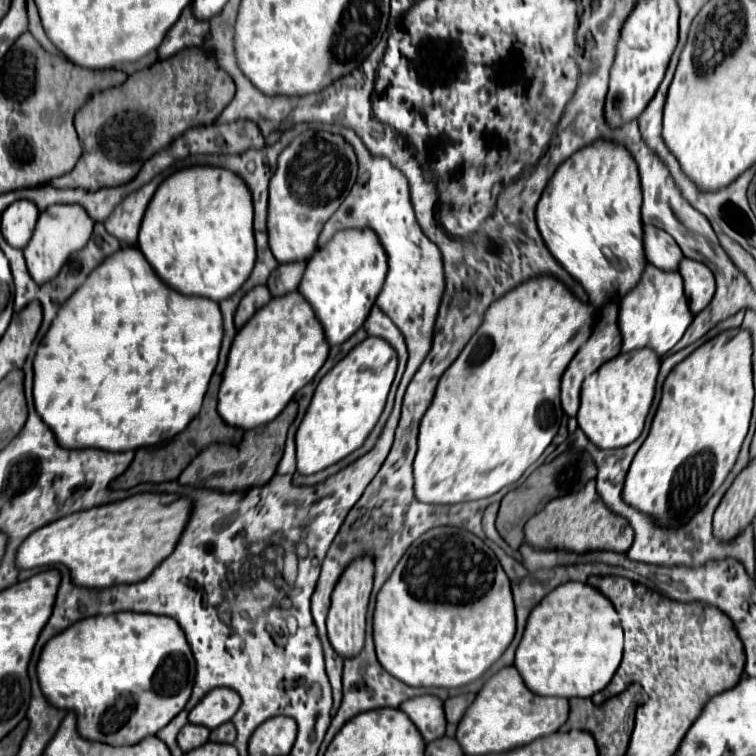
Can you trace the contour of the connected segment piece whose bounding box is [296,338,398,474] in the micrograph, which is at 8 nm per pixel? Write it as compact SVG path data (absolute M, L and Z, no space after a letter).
M366 338L350 350L334 368L322 376L310 406L296 430L296 466L302 474L314 474L342 460L362 446L384 410L396 374L396 350L380 338Z

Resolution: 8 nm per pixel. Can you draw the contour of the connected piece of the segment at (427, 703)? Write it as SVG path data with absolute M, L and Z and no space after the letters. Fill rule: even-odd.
M430 694L414 696L400 704L400 710L408 714L408 718L416 724L422 738L426 742L432 742L436 738L444 736L446 730L446 718L442 710L442 700Z

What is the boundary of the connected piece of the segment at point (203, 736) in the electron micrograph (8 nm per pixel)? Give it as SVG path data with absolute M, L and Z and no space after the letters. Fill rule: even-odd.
M186 724L184 730L180 730L178 734L178 746L182 748L182 752L188 752L196 746L202 746L204 742L208 742L210 730L206 726L196 726L196 724Z

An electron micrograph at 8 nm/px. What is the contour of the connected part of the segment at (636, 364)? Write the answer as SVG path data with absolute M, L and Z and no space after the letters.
M640 348L628 354L620 352L612 360L604 362L596 372L584 378L576 420L578 428L588 436L592 444L608 450L626 446L628 442L634 442L640 436L654 398L658 368L660 356L654 350Z

